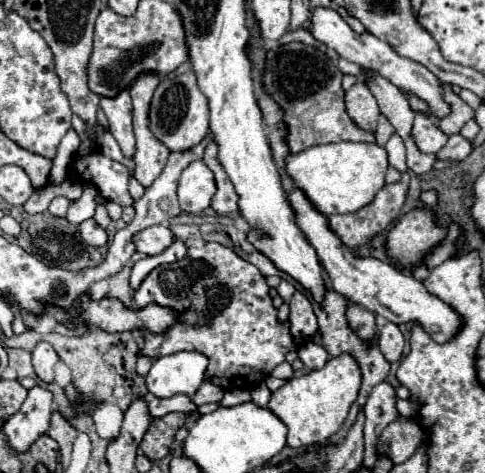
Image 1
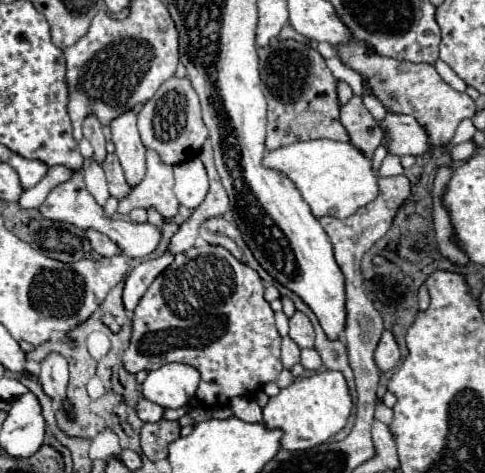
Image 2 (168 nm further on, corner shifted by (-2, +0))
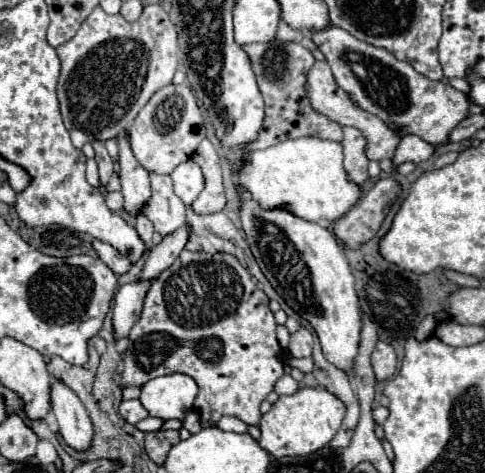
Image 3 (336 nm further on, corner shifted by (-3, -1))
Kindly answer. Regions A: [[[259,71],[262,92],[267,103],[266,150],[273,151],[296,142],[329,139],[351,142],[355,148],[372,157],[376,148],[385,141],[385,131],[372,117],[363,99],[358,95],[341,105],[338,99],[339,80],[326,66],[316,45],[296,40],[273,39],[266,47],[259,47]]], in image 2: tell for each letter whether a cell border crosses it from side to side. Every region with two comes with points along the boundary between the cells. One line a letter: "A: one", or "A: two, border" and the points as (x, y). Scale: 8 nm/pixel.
A: two, border (341, 105), (339, 108), (339, 121), (347, 131), (349, 141)

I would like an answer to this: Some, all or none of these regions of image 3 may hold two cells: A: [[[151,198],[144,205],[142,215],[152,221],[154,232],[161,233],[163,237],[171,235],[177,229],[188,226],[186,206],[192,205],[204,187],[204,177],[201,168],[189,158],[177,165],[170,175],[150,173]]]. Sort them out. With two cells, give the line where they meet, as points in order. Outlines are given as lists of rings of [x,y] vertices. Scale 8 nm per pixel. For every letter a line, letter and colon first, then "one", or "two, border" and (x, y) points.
A: two, border (170, 175), (173, 192), (185, 206)

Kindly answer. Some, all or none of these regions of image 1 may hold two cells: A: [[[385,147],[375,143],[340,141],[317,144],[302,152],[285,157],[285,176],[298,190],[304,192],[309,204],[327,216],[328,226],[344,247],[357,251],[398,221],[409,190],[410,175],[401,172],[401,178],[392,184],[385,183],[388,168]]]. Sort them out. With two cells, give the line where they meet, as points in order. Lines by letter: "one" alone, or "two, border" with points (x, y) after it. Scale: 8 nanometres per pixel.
A: two, border (385, 183), (368, 203), (357, 210), (327, 216)

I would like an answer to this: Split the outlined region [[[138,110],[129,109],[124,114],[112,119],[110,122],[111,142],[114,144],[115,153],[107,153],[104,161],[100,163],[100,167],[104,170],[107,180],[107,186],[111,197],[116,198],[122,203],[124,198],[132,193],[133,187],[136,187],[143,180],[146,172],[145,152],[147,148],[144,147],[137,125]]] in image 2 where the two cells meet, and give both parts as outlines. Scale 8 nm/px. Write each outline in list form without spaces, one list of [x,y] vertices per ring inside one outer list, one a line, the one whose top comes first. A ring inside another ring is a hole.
[[[129,109],[110,122],[111,142],[116,150],[121,168],[130,187],[136,187],[143,180],[146,172],[145,152],[137,125],[138,110]]]
[[[107,153],[100,167],[104,170],[110,196],[122,203],[123,199],[132,193],[133,187],[127,183],[116,153]]]

